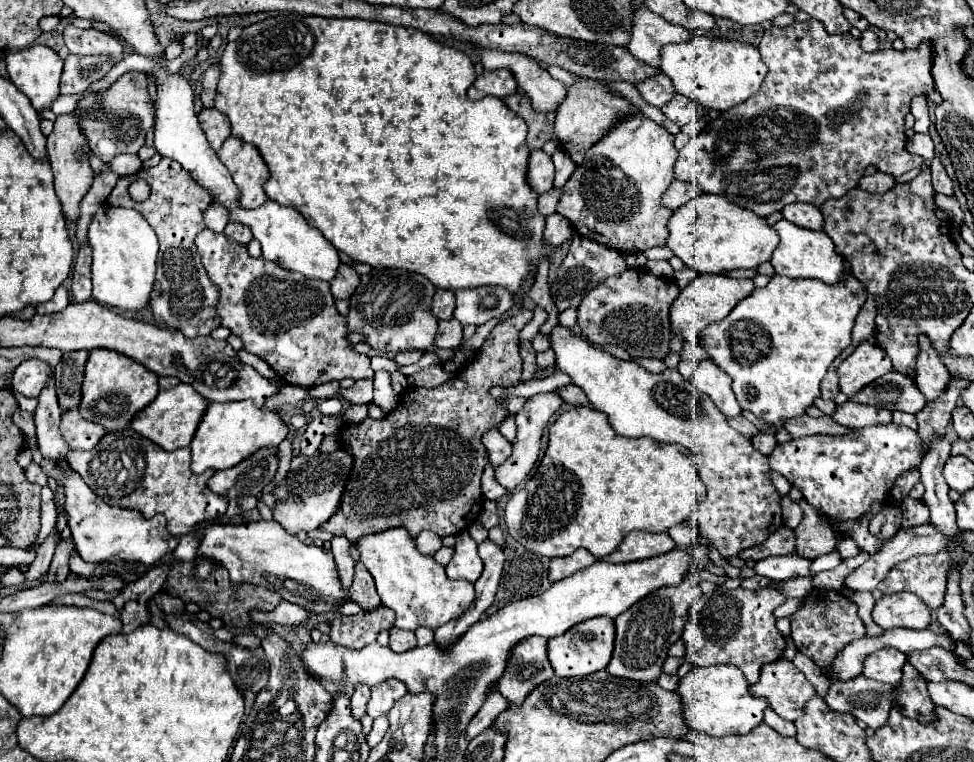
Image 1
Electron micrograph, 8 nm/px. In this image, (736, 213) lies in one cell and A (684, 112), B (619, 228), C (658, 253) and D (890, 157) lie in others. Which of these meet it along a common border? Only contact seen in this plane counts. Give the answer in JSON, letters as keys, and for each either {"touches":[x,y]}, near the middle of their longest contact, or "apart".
{"A":"apart","B":{"touches":[667,228]},"C":{"touches":[670,249]},"D":{"touches":[735,203]}}

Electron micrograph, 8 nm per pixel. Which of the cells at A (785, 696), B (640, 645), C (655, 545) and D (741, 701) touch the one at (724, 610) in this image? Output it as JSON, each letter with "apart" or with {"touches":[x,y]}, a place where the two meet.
{"A":{"touches":[761,668]},"B":{"touches":[688,615]},"C":"apart","D":{"touches":[731,665]}}

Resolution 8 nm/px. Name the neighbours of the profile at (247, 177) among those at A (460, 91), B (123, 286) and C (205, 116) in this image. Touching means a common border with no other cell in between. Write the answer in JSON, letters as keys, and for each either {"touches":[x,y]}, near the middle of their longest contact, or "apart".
{"A":{"touches":[261,157]},"B":"apart","C":{"touches":[223,142]}}

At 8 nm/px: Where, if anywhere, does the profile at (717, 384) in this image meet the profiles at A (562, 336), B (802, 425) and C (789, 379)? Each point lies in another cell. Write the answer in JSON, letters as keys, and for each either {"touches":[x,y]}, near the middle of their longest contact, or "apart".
{"A":{"touches":[710,399]},"B":"apart","C":{"touches":[730,383]}}

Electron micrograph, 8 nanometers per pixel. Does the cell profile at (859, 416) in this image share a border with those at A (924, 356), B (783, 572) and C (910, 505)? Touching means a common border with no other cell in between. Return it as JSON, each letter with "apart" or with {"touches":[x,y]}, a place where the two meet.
{"A":"apart","B":"apart","C":"apart"}

